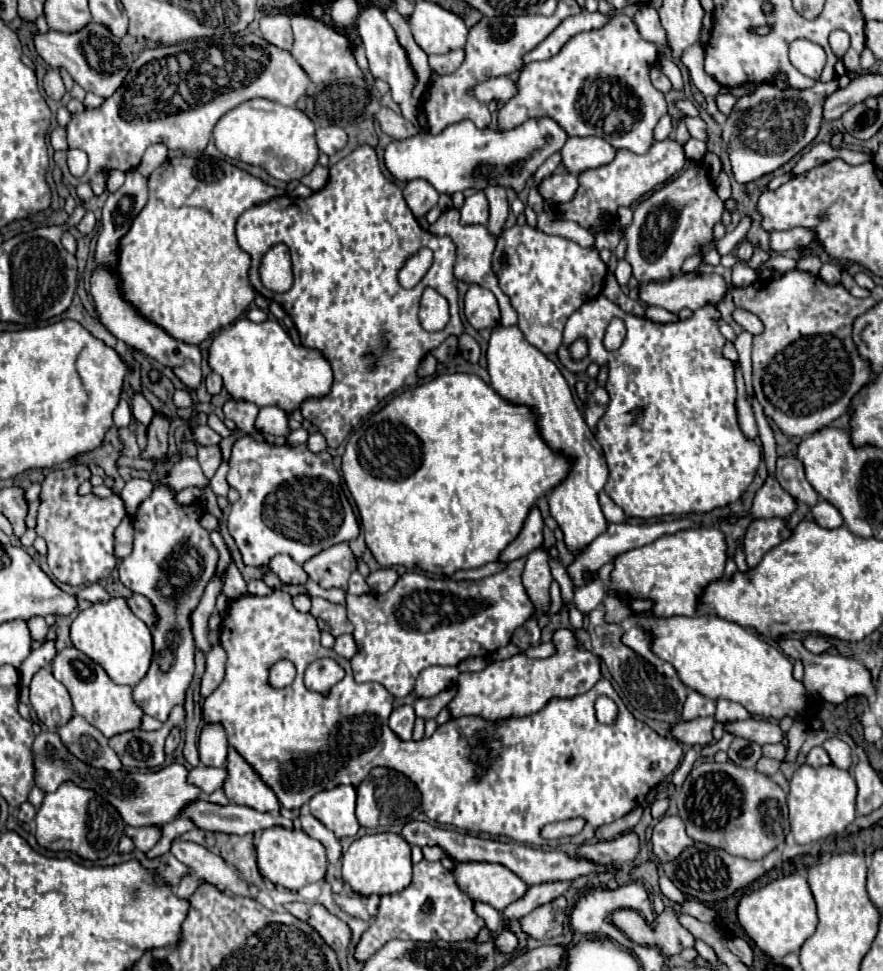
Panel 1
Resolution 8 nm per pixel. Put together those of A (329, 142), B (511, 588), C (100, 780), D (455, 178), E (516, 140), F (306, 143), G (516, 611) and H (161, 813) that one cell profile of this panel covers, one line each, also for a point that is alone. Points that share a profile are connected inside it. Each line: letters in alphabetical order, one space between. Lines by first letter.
A
B G
C H
D E
F

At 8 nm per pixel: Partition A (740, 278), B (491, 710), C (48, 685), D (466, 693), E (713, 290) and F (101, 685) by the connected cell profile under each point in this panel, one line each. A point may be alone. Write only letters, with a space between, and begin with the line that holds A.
A
B D
C
E
F

